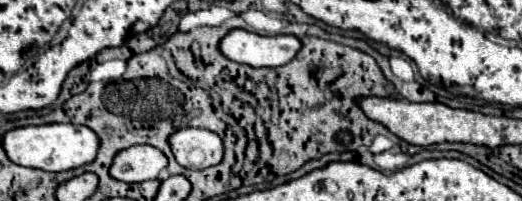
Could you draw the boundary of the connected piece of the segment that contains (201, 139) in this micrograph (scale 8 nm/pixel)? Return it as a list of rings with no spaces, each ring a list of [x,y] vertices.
[[[185,127],[169,137],[169,147],[177,163],[185,169],[207,169],[223,159],[223,143],[219,135],[207,129]]]

